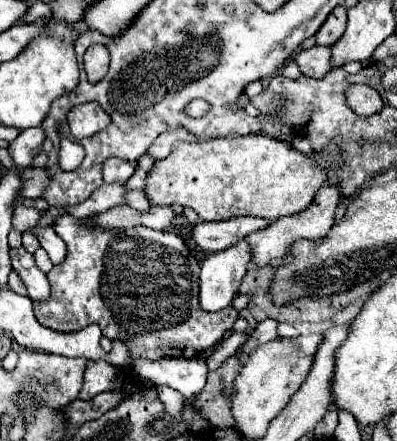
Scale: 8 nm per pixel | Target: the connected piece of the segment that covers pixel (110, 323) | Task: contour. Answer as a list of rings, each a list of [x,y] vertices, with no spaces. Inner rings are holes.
[[[72,216],[54,218],[56,234],[66,242],[68,254],[62,264],[56,264],[46,276],[50,280],[50,296],[42,304],[34,304],[34,314],[40,324],[56,332],[78,332],[88,324],[98,324],[108,340],[122,340],[134,360],[162,358],[198,358],[200,352],[222,340],[224,332],[238,320],[238,310],[204,312],[198,302],[200,264],[186,248],[184,240],[166,230],[150,230],[144,226],[128,230],[98,232],[86,228],[84,222]]]

